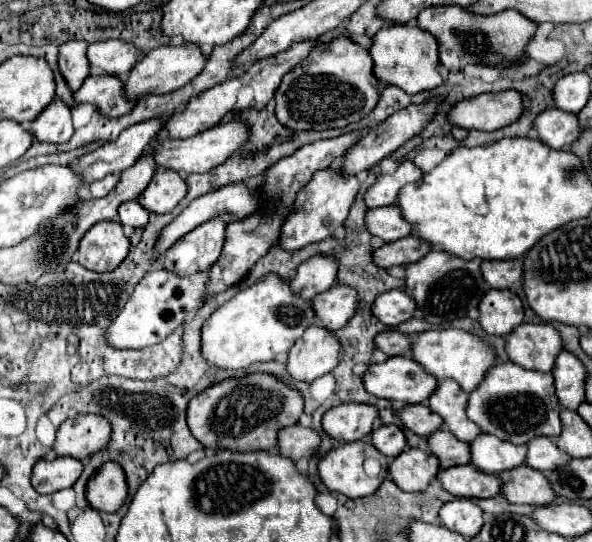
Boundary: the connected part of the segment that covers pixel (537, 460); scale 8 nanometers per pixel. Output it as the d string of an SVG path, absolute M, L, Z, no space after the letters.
M538 436L538 438L534 438L534 440L528 442L526 464L532 466L534 470L552 472L552 470L562 468L564 464L568 464L568 460L572 460L572 456L568 456L566 452L562 452L552 438Z

